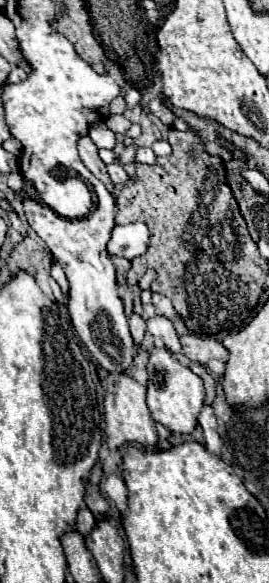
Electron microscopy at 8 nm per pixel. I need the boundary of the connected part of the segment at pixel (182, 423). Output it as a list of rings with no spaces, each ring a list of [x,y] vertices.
[[[153,346],[149,350],[149,362],[147,362],[149,382],[147,382],[147,406],[151,410],[151,416],[155,422],[167,426],[171,432],[177,434],[189,434],[193,432],[197,424],[197,414],[205,400],[205,386],[203,380],[191,372],[191,368],[183,366],[169,348],[165,346]]]

